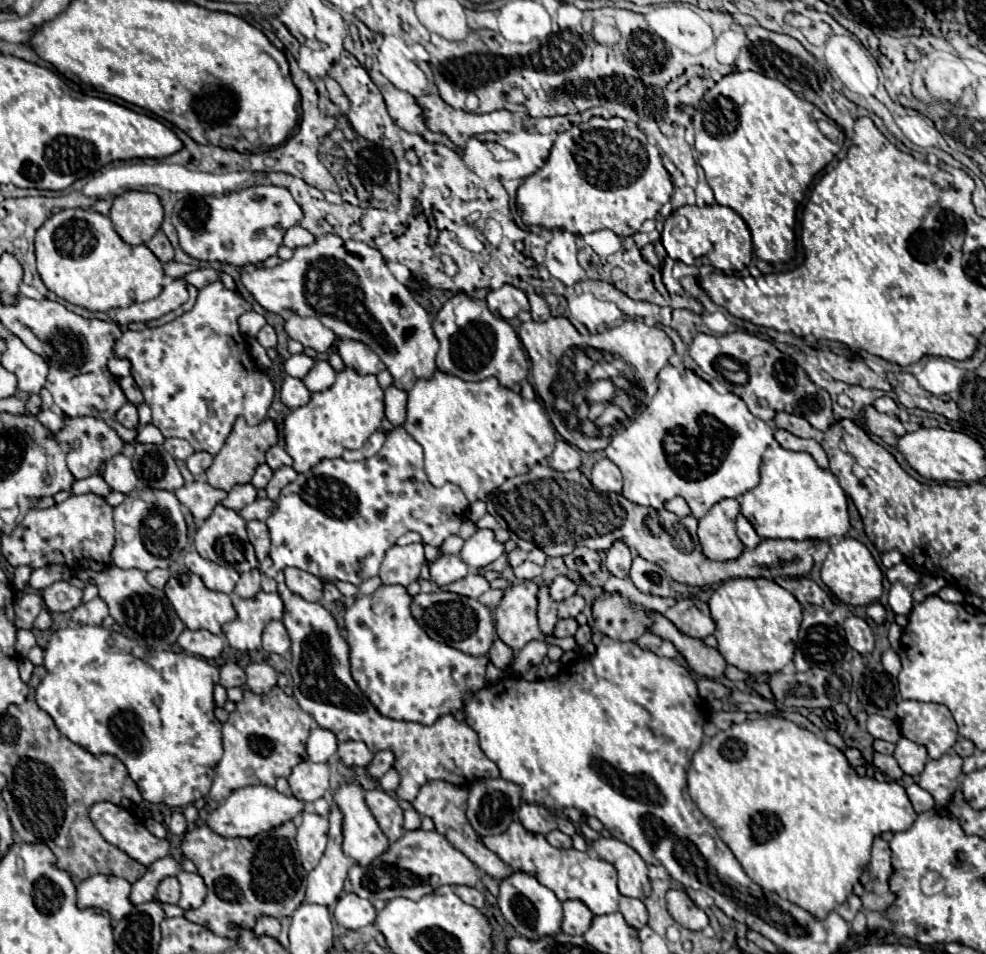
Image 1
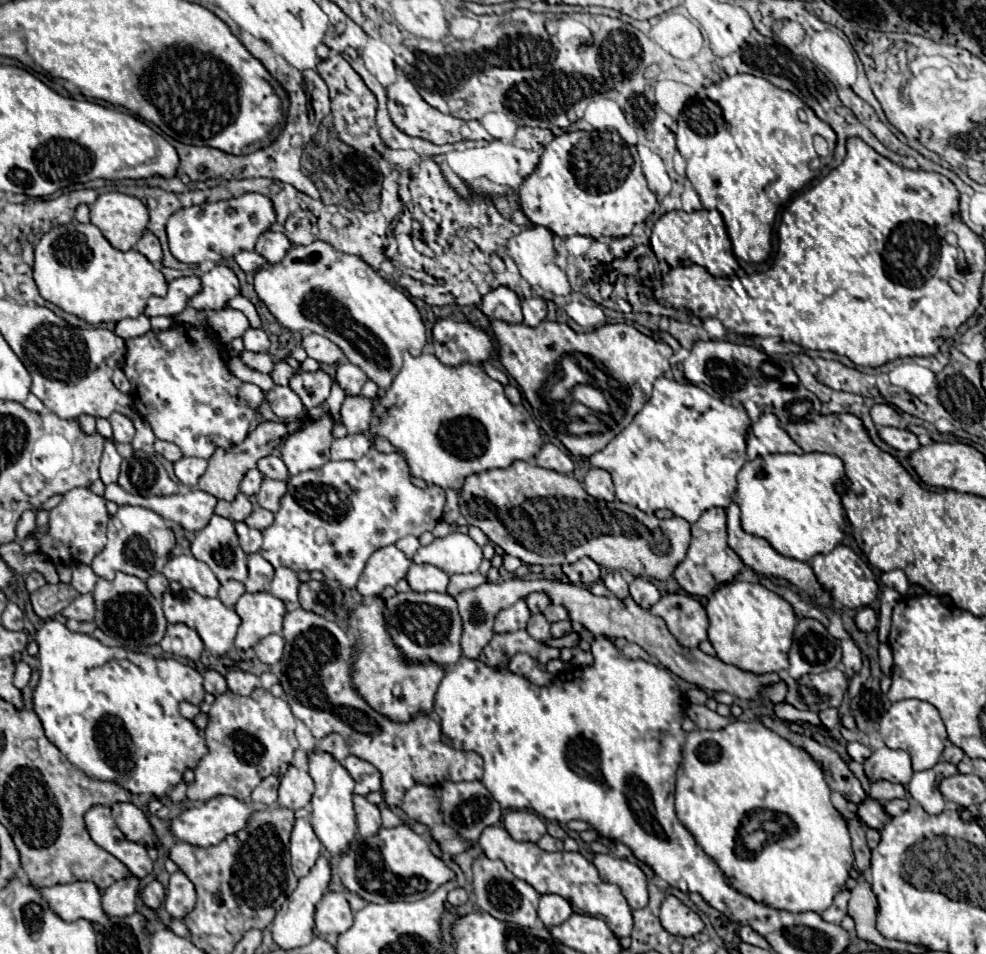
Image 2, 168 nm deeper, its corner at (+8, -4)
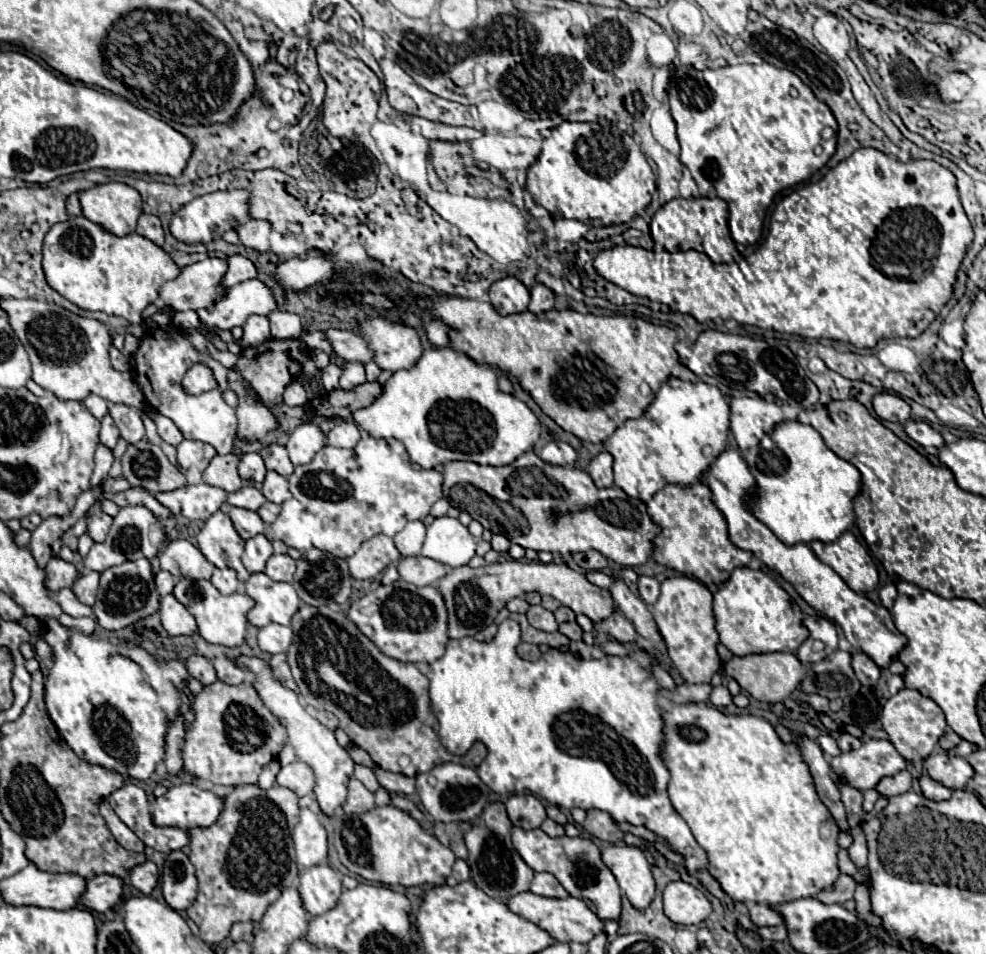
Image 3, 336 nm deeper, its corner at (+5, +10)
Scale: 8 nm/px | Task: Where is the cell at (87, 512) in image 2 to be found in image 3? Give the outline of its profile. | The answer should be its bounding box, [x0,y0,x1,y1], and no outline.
[85,500,113,542]

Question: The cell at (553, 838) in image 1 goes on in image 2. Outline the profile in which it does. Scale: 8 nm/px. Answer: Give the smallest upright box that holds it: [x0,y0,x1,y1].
[538,834,562,852]

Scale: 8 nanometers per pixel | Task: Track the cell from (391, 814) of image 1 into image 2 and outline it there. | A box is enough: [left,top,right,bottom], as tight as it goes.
[354,796,382,836]

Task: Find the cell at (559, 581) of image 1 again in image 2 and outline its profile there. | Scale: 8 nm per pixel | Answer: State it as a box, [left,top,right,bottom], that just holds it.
[526,592,550,614]

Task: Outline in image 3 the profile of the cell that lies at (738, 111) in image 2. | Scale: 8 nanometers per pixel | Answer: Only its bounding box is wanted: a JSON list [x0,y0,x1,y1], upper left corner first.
[669,64,837,244]

